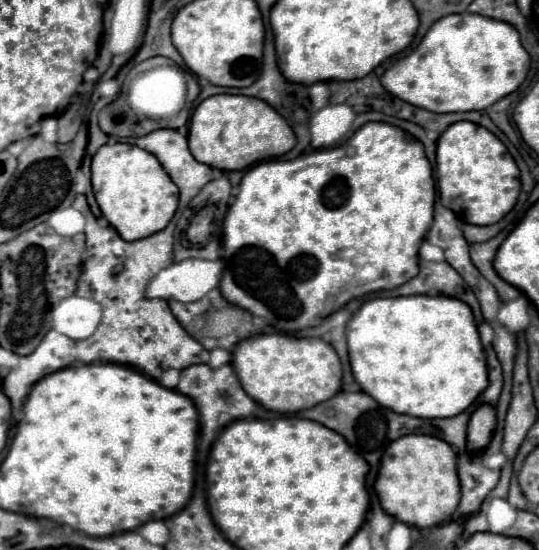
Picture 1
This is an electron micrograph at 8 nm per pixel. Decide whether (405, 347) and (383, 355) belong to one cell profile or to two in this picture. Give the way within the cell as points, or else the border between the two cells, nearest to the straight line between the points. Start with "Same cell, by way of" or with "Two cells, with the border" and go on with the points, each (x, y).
Same cell, by way of (395, 348)

